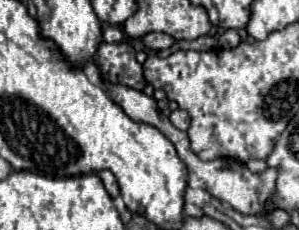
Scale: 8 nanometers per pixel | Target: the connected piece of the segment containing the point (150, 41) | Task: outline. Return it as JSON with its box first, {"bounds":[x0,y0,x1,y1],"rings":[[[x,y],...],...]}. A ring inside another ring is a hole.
{"bounds":[144,33,176,49],"rings":[[[148,33],[148,35],[144,35],[144,43],[150,49],[168,49],[176,43],[176,39],[172,39],[166,33]]]}

